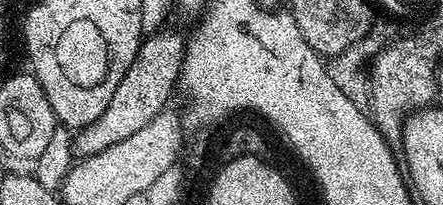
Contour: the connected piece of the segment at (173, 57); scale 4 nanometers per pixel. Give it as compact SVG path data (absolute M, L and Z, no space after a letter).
M159 29L147 34L138 47L132 65L128 65L128 73L124 73L124 81L116 85L116 93L112 93L112 101L108 101L108 109L100 113L100 117L77 132L74 147L79 156L92 153L104 153L108 145L116 145L116 141L124 141L132 137L139 129L144 129L148 121L155 119L162 111L167 110L170 98L176 95L176 86L182 72L182 58L186 56L186 39L174 31Z

